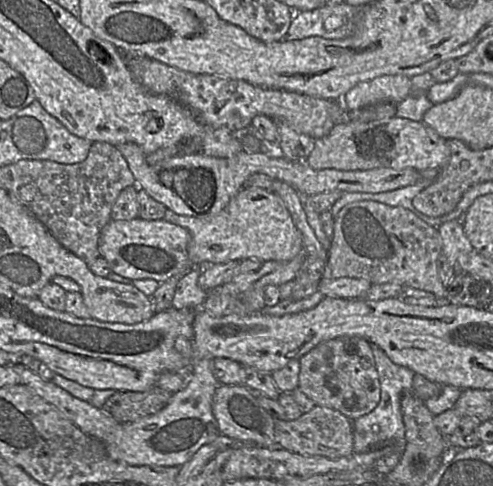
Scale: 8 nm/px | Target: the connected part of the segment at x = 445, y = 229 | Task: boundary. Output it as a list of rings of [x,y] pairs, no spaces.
[[[451,220],[438,227],[441,237],[441,253],[453,264],[455,273],[461,271],[458,265],[460,256],[467,256],[472,250],[472,246],[467,239],[461,220]]]

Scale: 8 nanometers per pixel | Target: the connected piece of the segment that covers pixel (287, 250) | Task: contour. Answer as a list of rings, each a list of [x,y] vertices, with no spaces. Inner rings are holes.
[[[243,188],[237,192],[218,214],[212,217],[178,215],[166,210],[164,221],[185,228],[190,234],[188,257],[192,266],[223,264],[228,261],[258,259],[288,261],[303,251],[302,237],[281,198],[272,191],[262,188]]]

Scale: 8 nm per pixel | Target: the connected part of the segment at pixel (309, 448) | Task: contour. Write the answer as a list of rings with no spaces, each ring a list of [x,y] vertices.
[[[315,405],[314,408],[294,421],[275,419],[274,433],[276,443],[282,449],[304,456],[324,456],[336,459],[349,456],[354,453],[354,436],[352,421],[337,410]]]

